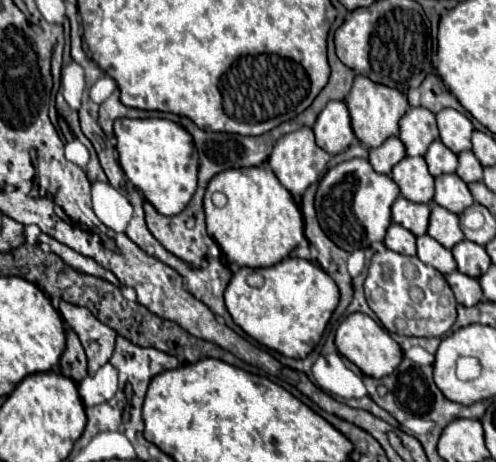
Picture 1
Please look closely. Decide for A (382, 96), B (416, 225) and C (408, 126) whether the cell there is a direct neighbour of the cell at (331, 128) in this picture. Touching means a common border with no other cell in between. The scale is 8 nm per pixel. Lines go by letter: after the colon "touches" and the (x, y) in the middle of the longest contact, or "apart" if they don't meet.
A: touches (350, 120)
B: apart
C: apart

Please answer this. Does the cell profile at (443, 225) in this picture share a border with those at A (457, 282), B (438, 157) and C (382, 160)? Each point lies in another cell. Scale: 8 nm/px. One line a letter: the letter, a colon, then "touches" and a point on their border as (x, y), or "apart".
A: apart
B: apart
C: apart

